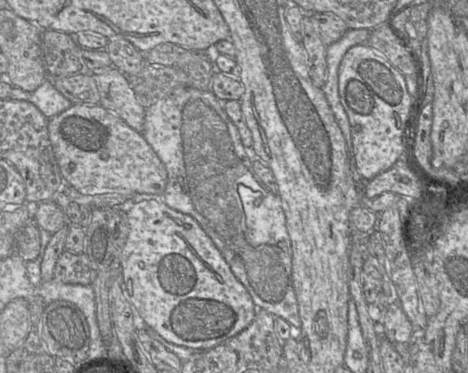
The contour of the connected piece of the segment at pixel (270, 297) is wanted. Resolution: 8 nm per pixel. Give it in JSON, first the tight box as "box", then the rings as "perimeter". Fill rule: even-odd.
{"box":[142,88,301,328],"perimeter":[[[183,88],[176,90],[170,96],[159,100],[152,106],[145,109],[142,135],[164,164],[168,176],[167,184],[161,199],[170,208],[190,215],[200,224],[202,229],[211,238],[225,261],[230,266],[232,273],[246,288],[257,308],[267,311],[273,316],[280,317],[290,325],[299,328],[301,326],[301,322],[299,318],[298,303],[292,286],[291,242],[286,228],[286,218],[282,209],[281,200],[277,194],[273,194],[265,187],[260,186],[241,160],[248,159],[246,157],[245,147],[241,141],[237,127],[233,124],[224,110],[223,102],[224,101],[219,100],[211,91],[201,91],[194,88]]]}

